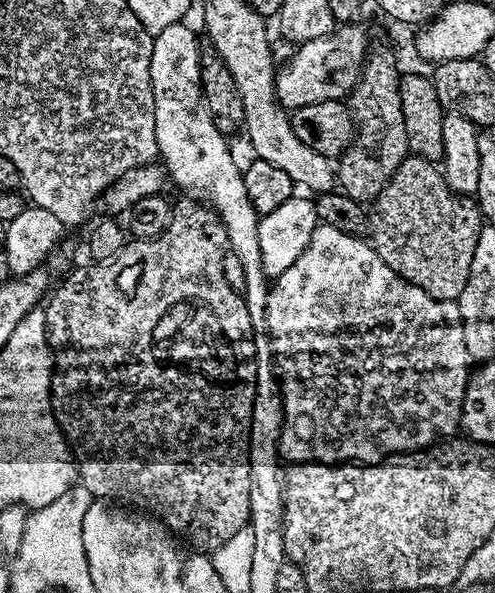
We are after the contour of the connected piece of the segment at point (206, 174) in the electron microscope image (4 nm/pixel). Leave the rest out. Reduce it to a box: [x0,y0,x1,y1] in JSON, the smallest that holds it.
[150,22,268,332]

